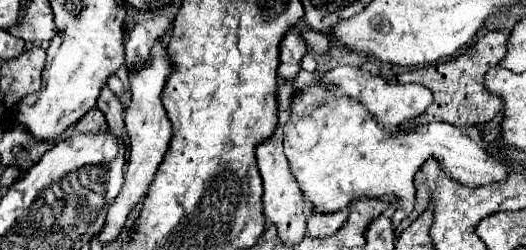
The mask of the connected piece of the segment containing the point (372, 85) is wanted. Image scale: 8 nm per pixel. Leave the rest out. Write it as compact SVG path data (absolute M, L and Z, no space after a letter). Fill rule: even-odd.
M337 66L323 74L321 84L313 84L303 88L291 98L289 110L291 118L285 124L285 138L283 138L283 150L289 160L291 172L301 188L303 202L317 214L333 214L343 208L349 208L353 200L359 198L381 198L385 194L393 194L399 204L395 208L395 214L391 216L391 224L397 228L403 218L407 218L415 204L415 186L413 178L417 170L429 160L435 158L439 162L439 168L457 184L461 186L485 186L491 182L503 182L507 180L509 168L503 160L497 160L487 148L483 148L481 142L473 140L471 134L465 130L453 126L453 124L425 124L415 126L413 130L399 130L397 126L403 120L409 120L413 116L419 116L425 112L425 108L433 102L431 90L417 84L389 84L381 76L365 74L361 68L353 66ZM331 84L335 84L331 92Z

